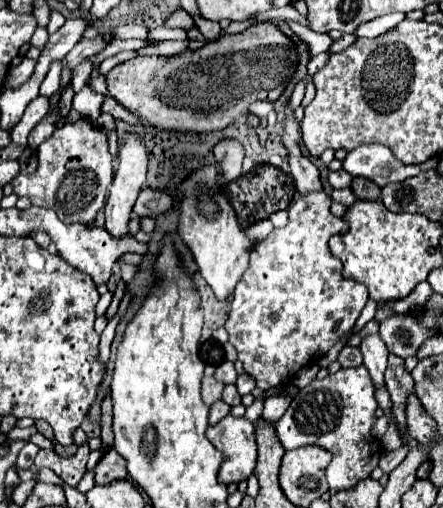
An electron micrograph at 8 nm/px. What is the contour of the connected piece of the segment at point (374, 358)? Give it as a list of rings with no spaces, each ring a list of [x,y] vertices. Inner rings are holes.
[[[369,334],[361,340],[359,344],[359,350],[363,354],[363,364],[367,366],[371,378],[373,378],[373,384],[375,386],[383,386],[383,372],[385,372],[385,366],[387,366],[387,356],[389,356],[389,350],[387,346],[383,344],[383,340],[379,338],[379,334]]]

